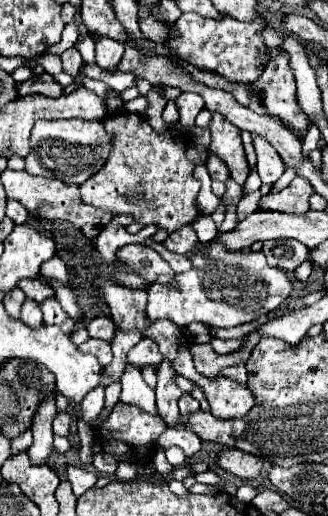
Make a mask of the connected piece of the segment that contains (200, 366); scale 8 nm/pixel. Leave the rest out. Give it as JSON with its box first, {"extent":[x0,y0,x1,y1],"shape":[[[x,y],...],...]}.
{"extent":[191,345,253,379],"shape":[[[191,345],[191,355],[195,359],[195,369],[207,377],[207,379],[215,379],[219,377],[219,371],[225,367],[233,367],[237,363],[245,363],[249,359],[253,345],[243,347],[237,353],[227,353],[227,355],[219,355],[213,351],[211,345]]]}

